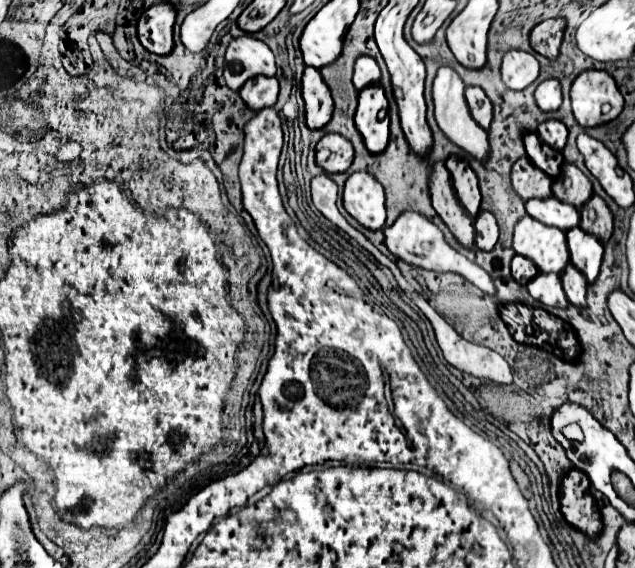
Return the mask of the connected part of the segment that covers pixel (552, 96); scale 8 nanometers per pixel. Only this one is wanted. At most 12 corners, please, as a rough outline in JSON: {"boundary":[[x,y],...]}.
{"boundary":[[546,79],[534,93],[542,111],[556,111],[562,103],[558,79]]}

